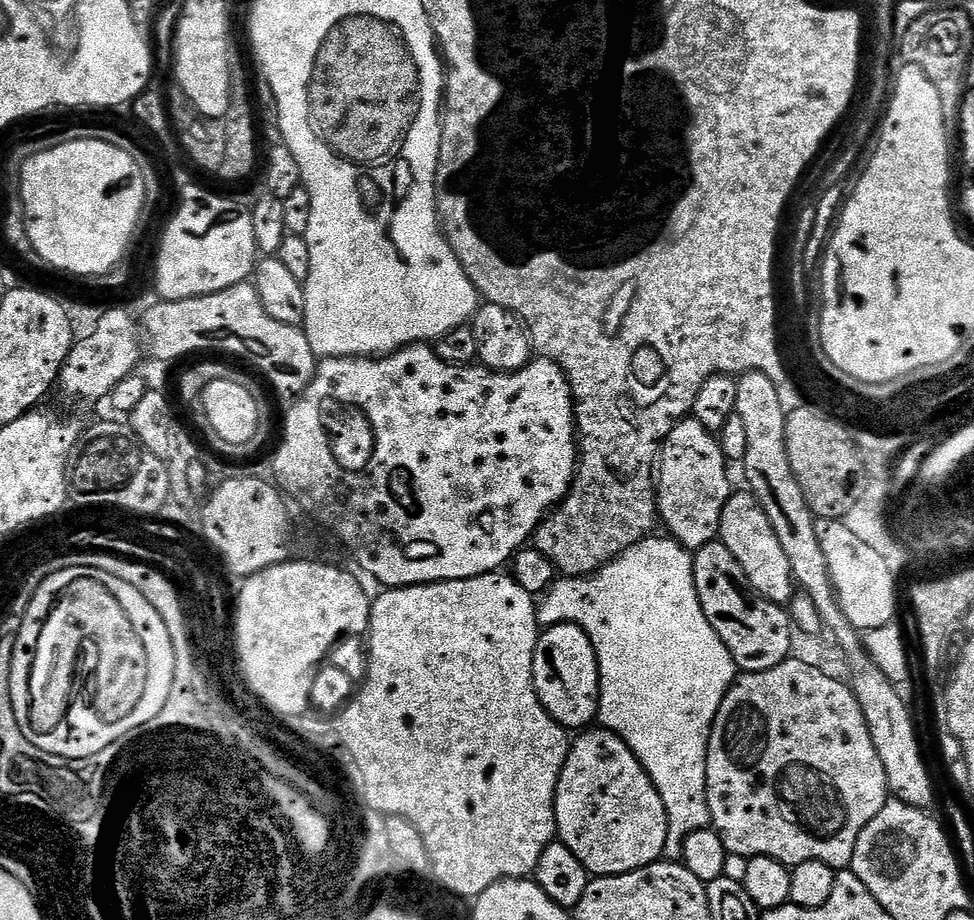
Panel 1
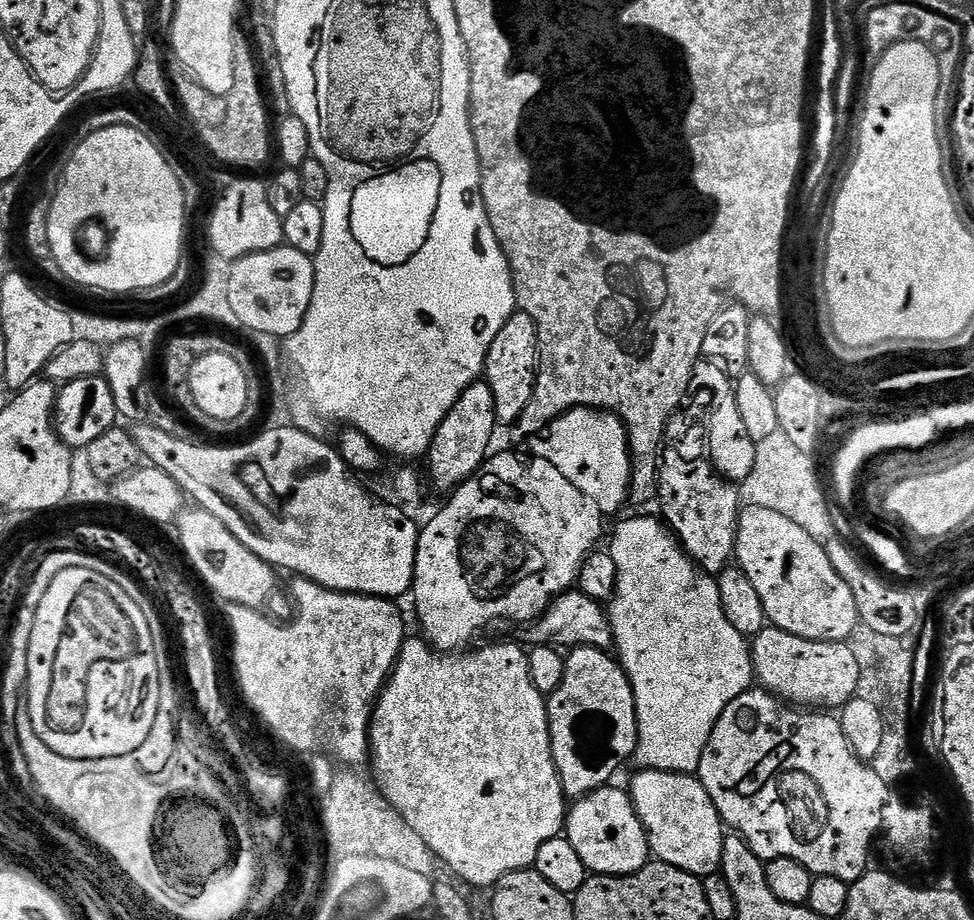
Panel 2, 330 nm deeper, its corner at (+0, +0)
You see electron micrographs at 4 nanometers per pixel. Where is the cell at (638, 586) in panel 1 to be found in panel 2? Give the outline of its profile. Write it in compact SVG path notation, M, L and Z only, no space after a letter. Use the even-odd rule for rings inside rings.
M636 516L633 520L624 520L616 528L612 536L610 551L616 567L616 592L607 601L606 613L612 627L612 642L614 655L620 661L620 667L628 675L630 686L634 690L634 706L638 718L638 742L636 743L635 767L640 770L654 772L687 772L696 774L700 771L702 754L706 750L706 742L710 742L710 734L722 718L722 710L734 702L742 693L749 691L754 684L752 667L752 649L749 641L730 623L730 618L722 610L722 598L718 594L716 580L709 573L701 570L680 547L679 543L670 535L669 529L659 519L651 520L648 516Z

